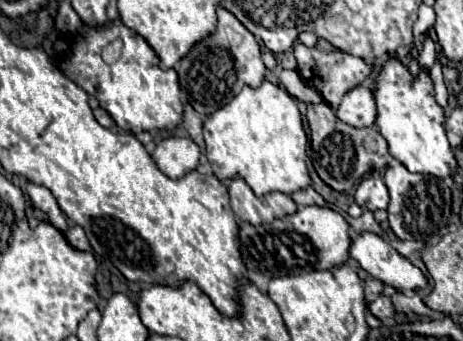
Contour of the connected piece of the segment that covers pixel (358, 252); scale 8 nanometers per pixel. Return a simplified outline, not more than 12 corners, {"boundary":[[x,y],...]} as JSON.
{"boundary":[[357,233],[349,257],[397,291],[425,275],[375,233]]}

